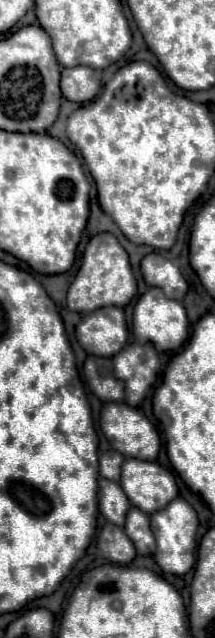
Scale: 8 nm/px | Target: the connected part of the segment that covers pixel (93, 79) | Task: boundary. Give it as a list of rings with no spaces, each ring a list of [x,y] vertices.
[[[70,67],[70,69],[62,69],[62,95],[68,101],[76,101],[76,103],[84,103],[96,97],[98,89],[100,89],[100,79],[96,75],[94,69],[90,67]]]

